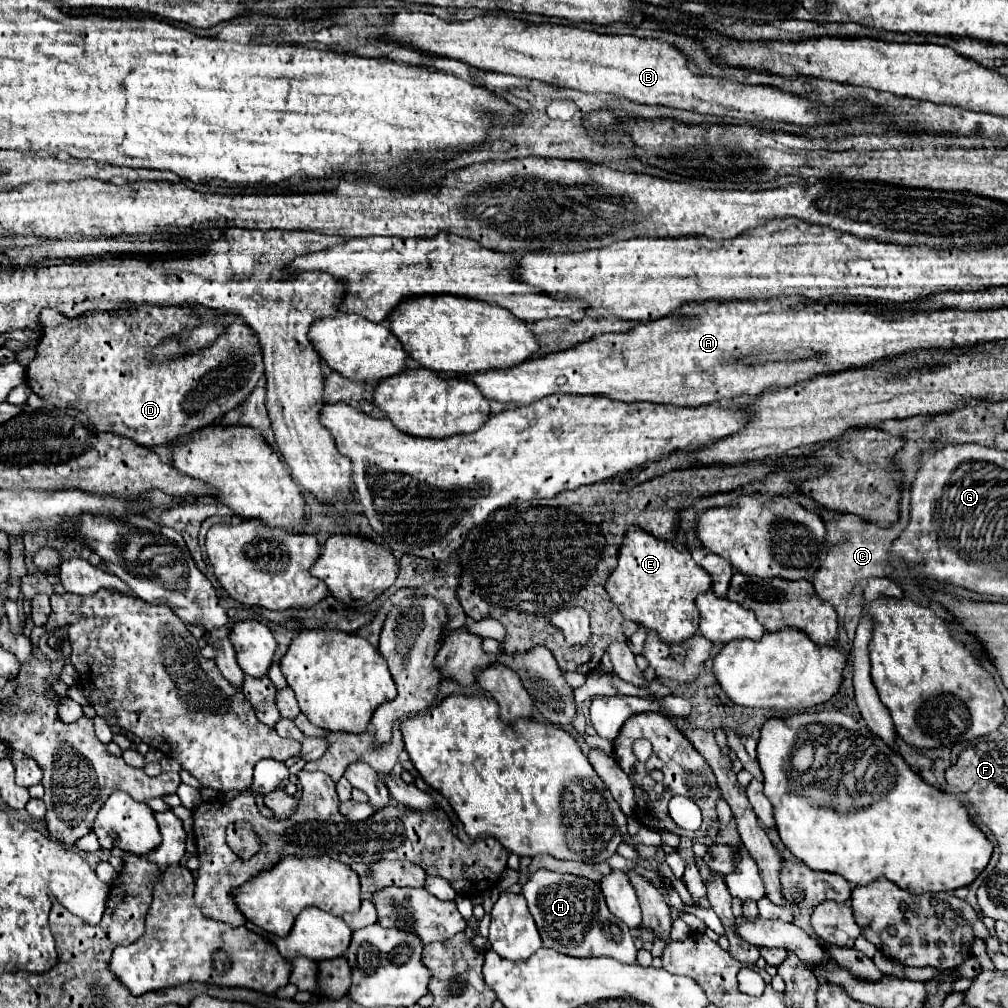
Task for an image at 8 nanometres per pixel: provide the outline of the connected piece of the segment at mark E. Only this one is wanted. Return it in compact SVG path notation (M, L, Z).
M626 527L618 567L608 577L606 591L626 619L656 631L666 643L680 643L698 631L696 597L708 591L710 585L710 575L696 565L690 551L678 551L672 543L656 539L638 527Z

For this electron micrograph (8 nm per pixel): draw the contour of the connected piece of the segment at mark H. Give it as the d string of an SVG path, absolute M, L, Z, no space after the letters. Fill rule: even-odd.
M538 869L528 883L522 885L522 895L528 901L544 947L570 957L612 957L620 963L636 963L636 947L630 929L608 911L598 883L586 877Z

